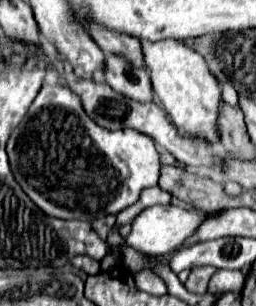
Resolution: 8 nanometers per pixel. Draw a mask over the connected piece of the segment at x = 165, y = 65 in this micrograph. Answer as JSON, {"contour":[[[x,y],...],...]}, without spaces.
{"contour":[[[143,39],[141,49],[143,49],[145,69],[149,71],[153,83],[153,91],[157,93],[161,105],[169,113],[179,133],[203,137],[205,141],[213,141],[213,143],[219,141],[215,121],[221,103],[221,87],[215,75],[207,69],[205,59],[177,39],[165,39],[159,43]]]}

